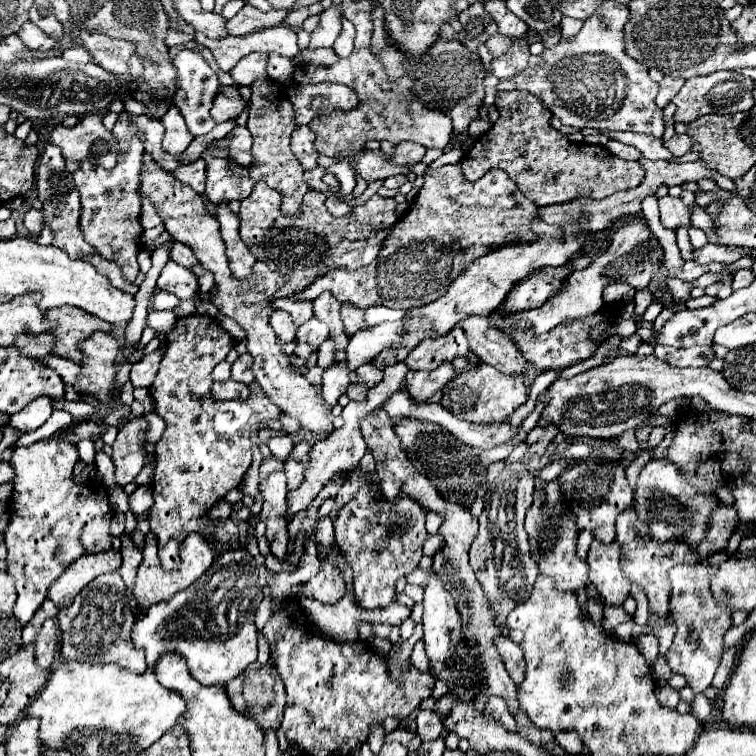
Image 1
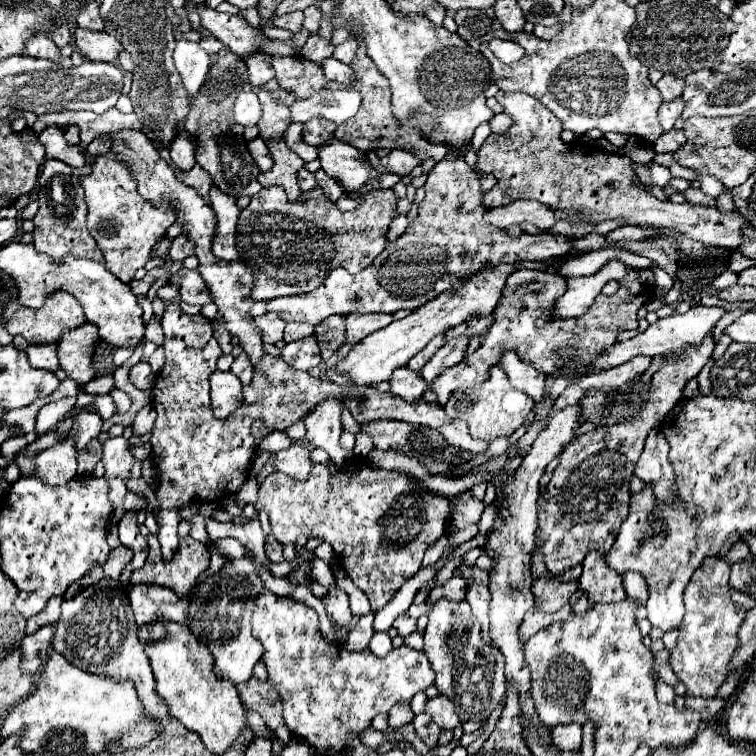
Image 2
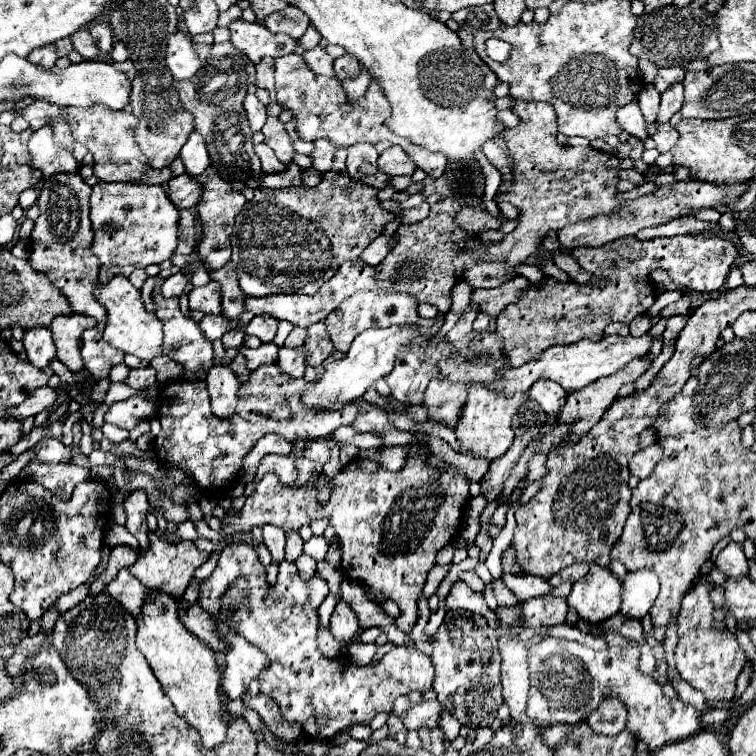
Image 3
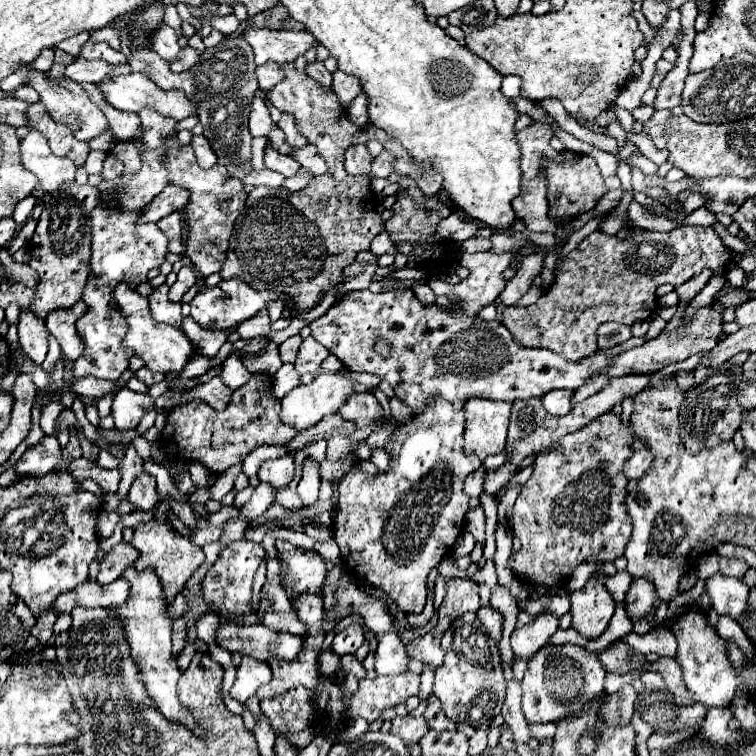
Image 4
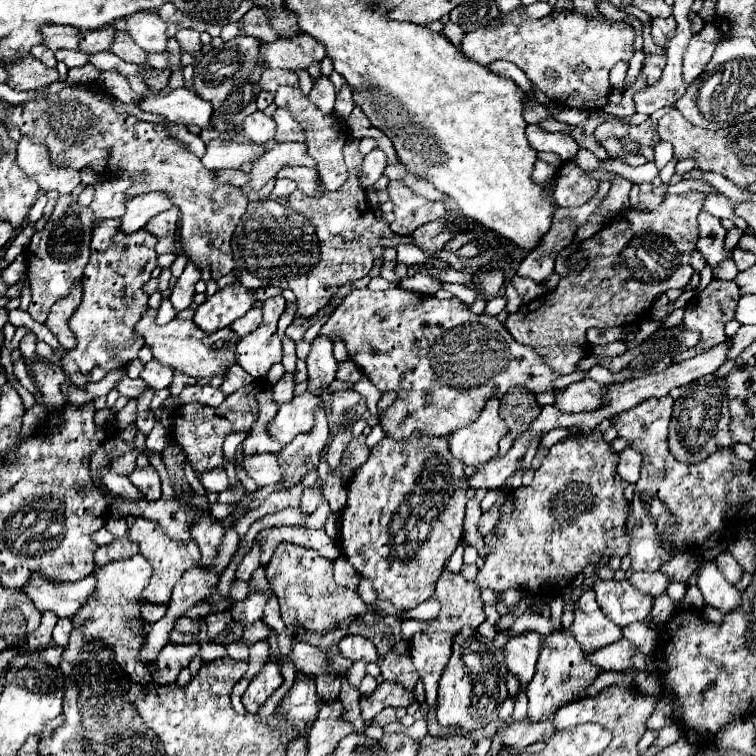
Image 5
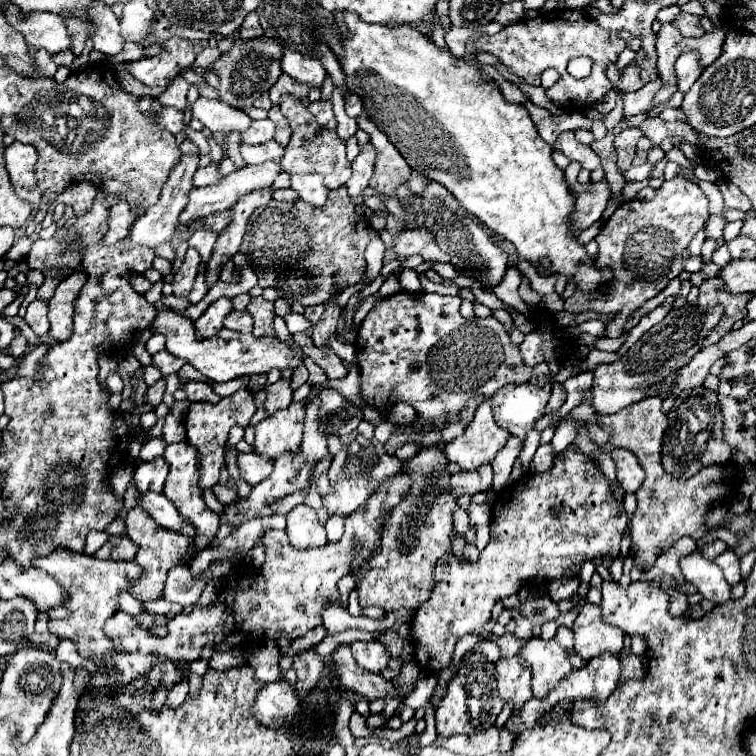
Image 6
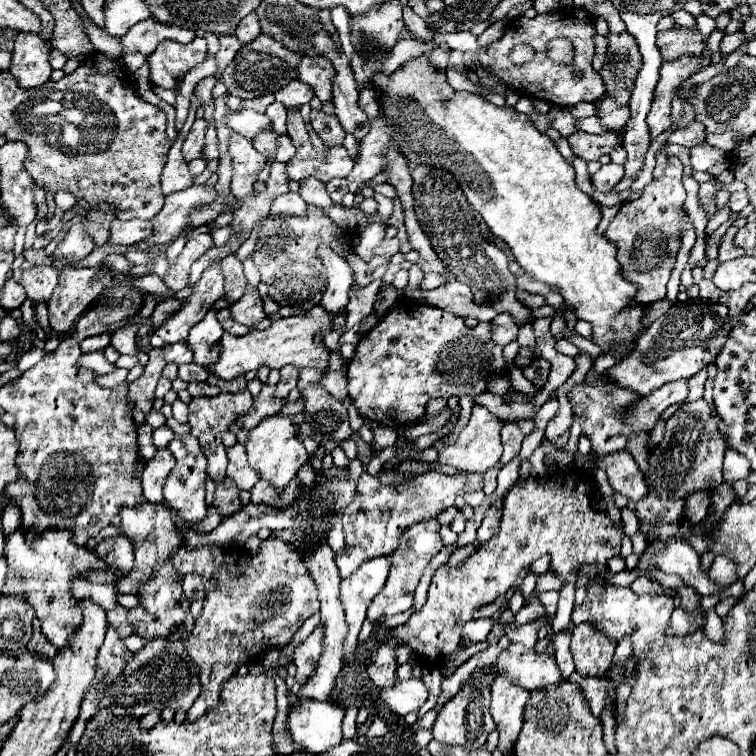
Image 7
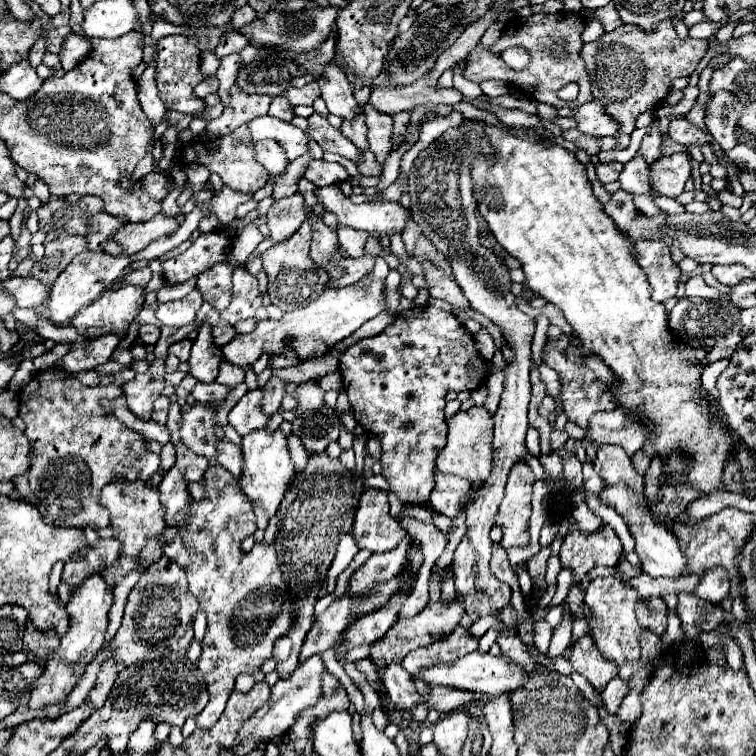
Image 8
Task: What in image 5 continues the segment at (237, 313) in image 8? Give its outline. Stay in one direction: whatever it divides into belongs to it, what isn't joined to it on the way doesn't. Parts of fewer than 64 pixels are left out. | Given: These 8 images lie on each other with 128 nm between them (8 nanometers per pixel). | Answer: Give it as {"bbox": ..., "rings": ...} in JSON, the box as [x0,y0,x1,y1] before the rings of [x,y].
{"bbox":[236,296,286,380],"rings":[[[282,296],[268,298],[262,306],[264,320],[256,332],[238,340],[236,362],[256,380],[264,378],[272,364],[282,362],[282,342],[276,336],[276,322],[282,316],[286,302]]]}

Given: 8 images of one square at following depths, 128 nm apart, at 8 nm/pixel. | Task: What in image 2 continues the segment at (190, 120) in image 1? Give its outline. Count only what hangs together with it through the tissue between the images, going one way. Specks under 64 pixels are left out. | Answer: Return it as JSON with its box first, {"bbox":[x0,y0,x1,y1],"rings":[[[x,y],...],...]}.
{"bbox":[174,40,212,98],"rings":[[[180,40],[174,48],[174,64],[182,76],[182,84],[188,92],[188,98],[194,98],[206,84],[212,66],[208,54],[196,42]]]}

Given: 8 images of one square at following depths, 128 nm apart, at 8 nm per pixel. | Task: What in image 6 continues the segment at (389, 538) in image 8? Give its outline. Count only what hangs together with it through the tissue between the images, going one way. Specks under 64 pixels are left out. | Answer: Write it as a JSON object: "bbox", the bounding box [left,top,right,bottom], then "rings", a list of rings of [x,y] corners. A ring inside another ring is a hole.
{"bbox":[104,464,494,660],"rings":[[[484,464],[470,472],[458,472],[452,476],[452,492],[456,492],[456,496],[462,496],[462,494],[474,496],[476,492],[486,492],[490,490],[492,472],[494,470],[490,464]],[[392,476],[384,480],[378,490],[362,504],[356,512],[346,518],[346,532],[336,544],[326,544],[324,548],[298,550],[290,544],[286,532],[276,530],[274,538],[266,538],[266,562],[260,570],[250,572],[246,578],[236,580],[234,574],[226,578],[226,592],[220,594],[218,602],[210,608],[194,608],[190,614],[176,614],[168,622],[168,636],[158,638],[150,630],[142,628],[132,614],[116,612],[116,616],[106,620],[104,632],[116,640],[116,648],[124,652],[158,652],[164,658],[176,660],[198,660],[204,644],[226,644],[226,646],[252,646],[266,640],[274,640],[280,634],[290,638],[300,638],[308,630],[322,624],[322,612],[326,604],[340,604],[340,594],[336,592],[336,582],[346,576],[346,566],[352,560],[352,552],[364,548],[364,556],[370,556],[380,546],[380,516],[400,502],[400,496],[408,492],[408,480],[404,476]]]}

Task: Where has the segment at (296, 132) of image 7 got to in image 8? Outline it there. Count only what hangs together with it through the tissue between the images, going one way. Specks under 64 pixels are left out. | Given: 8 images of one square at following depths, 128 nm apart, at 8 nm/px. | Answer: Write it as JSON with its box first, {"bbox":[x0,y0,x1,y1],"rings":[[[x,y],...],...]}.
{"bbox":[304,160,350,186],"rings":[[[310,160],[304,178],[310,180],[314,186],[330,186],[332,182],[348,180],[350,174],[342,164],[336,162],[326,162],[326,160]]]}

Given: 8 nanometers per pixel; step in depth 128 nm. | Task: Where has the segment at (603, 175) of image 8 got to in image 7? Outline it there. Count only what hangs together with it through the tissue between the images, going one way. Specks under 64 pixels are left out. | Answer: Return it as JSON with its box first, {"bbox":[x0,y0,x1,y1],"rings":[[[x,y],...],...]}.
{"bbox":[592,164,624,192],"rings":[[[604,164],[594,176],[592,176],[592,186],[598,192],[612,192],[616,184],[624,178],[624,168],[616,164]]]}

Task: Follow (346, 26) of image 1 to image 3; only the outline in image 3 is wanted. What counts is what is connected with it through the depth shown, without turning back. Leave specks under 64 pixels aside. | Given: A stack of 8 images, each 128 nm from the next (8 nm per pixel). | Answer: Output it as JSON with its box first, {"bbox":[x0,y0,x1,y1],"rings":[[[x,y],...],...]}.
{"bbox":[334,52,360,80],"rings":[[[346,52],[344,56],[334,60],[334,72],[338,80],[342,80],[344,76],[356,76],[356,72],[360,72],[360,64],[352,54]]]}

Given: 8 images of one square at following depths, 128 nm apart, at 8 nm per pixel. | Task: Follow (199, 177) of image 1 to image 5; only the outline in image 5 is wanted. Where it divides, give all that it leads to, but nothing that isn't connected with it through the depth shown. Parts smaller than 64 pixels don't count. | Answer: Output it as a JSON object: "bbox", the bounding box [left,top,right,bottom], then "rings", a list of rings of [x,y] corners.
{"bbox":[120,192,172,234],"rings":[[[166,192],[140,194],[128,202],[128,210],[120,218],[120,226],[124,228],[124,232],[132,234],[132,232],[144,228],[144,224],[150,218],[154,218],[156,214],[160,214],[168,208],[172,208],[172,196],[170,194],[166,194]]]}

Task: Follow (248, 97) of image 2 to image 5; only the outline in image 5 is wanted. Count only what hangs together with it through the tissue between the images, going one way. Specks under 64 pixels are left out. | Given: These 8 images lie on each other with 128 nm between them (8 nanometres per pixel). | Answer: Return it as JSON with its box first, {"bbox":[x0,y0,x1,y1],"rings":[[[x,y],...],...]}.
{"bbox":[242,110,276,144],"rings":[[[256,110],[254,114],[250,114],[244,122],[242,122],[242,128],[244,128],[244,134],[254,140],[256,144],[262,144],[270,138],[274,138],[276,134],[276,122],[266,116],[262,110]]]}

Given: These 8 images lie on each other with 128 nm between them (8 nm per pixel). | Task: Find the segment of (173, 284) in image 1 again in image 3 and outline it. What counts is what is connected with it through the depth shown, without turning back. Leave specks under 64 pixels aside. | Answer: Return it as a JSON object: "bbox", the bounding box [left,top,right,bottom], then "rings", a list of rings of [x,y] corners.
{"bbox":[188,282,220,314],"rings":[[[208,282],[206,286],[192,288],[188,292],[190,308],[202,310],[206,314],[220,314],[220,284]]]}

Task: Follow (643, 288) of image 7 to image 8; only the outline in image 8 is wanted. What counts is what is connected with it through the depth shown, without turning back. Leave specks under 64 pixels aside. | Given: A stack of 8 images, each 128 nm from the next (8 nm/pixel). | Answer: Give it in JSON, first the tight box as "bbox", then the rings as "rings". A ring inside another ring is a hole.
{"bbox":[632,154,690,302],"rings":[[[672,154],[660,156],[654,164],[650,164],[650,186],[656,196],[678,198],[684,192],[684,184],[690,176],[690,156],[688,154]],[[632,240],[632,244],[636,260],[650,280],[652,298],[656,302],[672,298],[678,288],[680,268],[672,262],[668,246],[662,240]]]}

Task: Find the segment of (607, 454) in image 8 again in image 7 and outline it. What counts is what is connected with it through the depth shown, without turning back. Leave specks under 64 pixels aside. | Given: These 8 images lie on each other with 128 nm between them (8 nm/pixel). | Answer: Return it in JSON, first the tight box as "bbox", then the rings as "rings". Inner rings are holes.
{"bbox":[598,452,711,524],"rings":[[[614,452],[602,456],[598,460],[598,466],[608,474],[610,486],[622,496],[636,502],[640,500],[640,496],[644,496],[644,492],[648,492],[648,486],[644,484],[644,474],[640,472],[630,452]],[[697,491],[687,498],[684,506],[684,518],[692,524],[700,523],[708,514],[711,493],[708,491]]]}

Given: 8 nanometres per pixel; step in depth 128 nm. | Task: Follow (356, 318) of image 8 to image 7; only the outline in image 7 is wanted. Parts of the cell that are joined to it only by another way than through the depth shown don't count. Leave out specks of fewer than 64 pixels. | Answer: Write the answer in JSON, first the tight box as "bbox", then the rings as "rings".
{"bbox":[208,306,336,380],"rings":[[[316,306],[316,308],[308,310],[306,316],[280,318],[280,320],[274,320],[274,324],[270,328],[252,330],[246,336],[234,336],[234,334],[224,332],[224,336],[220,340],[220,346],[216,348],[220,352],[218,360],[214,364],[210,364],[208,370],[212,374],[216,374],[218,378],[222,378],[222,380],[234,380],[240,374],[246,374],[250,370],[258,370],[262,366],[282,370],[284,366],[292,364],[292,366],[298,366],[298,368],[312,366],[312,368],[318,368],[318,370],[326,370],[330,352],[324,346],[324,342],[318,342],[318,344],[314,342],[314,334],[316,332],[328,334],[332,330],[336,330],[330,324],[332,318],[334,318],[334,314],[328,314],[328,312],[324,312],[324,308]]]}

